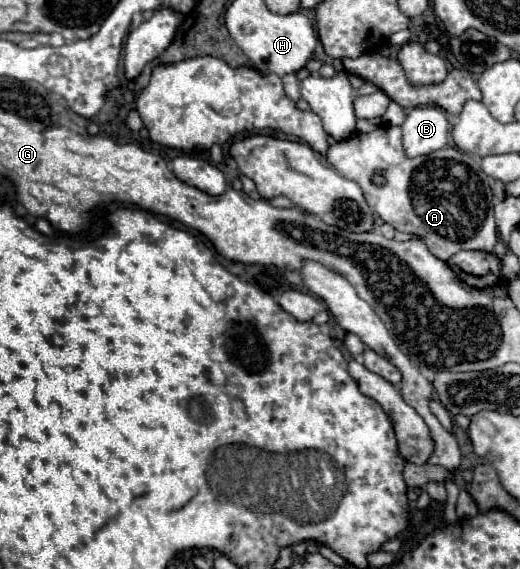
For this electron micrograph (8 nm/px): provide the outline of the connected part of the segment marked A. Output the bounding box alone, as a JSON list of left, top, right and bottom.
[327,124,497,260]

